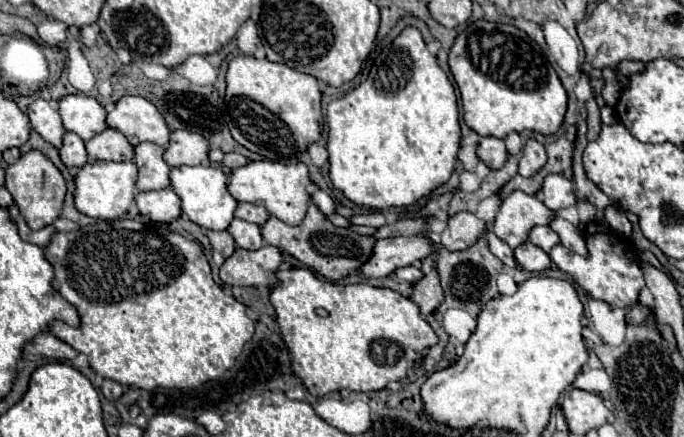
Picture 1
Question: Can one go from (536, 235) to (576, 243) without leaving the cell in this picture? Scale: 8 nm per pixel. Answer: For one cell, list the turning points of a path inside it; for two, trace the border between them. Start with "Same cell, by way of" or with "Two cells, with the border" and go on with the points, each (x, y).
Two cells, with the border (549, 226), (550, 229), (554, 230), (554, 233), (558, 234), (558, 237), (560, 238), (560, 243)

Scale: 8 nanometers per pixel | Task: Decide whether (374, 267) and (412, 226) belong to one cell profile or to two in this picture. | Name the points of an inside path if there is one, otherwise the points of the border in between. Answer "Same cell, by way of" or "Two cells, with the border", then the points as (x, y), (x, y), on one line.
Two cells, with the border (375, 240), (390, 237), (416, 236), (419, 234), (425, 234)

